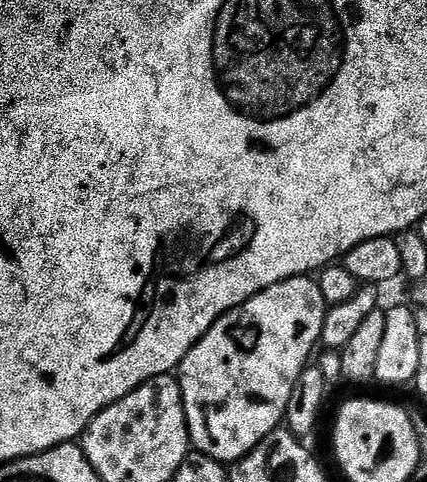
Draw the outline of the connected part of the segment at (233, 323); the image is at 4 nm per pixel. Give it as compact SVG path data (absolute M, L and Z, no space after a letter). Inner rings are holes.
M308 275L291 277L285 281L274 283L270 287L266 287L260 293L256 293L249 301L243 301L242 304L238 307L234 307L228 313L223 313L222 316L210 326L206 331L206 335L202 335L202 339L199 343L181 359L178 366L178 380L181 385L182 399L185 405L186 423L188 424L189 435L191 437L191 448L195 450L195 452L204 453L207 457L213 457L215 461L221 463L235 463L239 461L240 458L245 457L247 453L250 453L253 447L262 439L266 439L266 435L270 435L275 429L281 428L295 384L298 383L299 376L302 375L304 369L310 365L314 354L317 352L318 346L321 344L322 323L324 322L324 317L328 313L329 308L328 302L325 301L322 291L320 290L319 280L313 279Z

